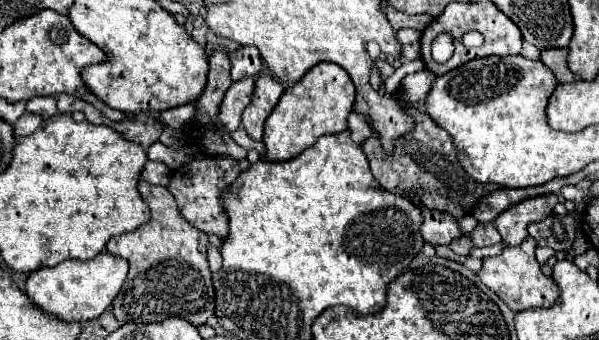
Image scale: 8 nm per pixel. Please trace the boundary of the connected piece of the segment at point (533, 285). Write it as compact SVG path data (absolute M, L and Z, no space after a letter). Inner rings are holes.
M527 237L521 245L517 247L505 247L501 255L483 259L483 269L477 273L479 279L493 289L511 311L525 311L525 309L535 309L535 307L551 307L557 297L559 297L559 287L557 283L543 275L537 259L535 259L535 241L533 237Z

